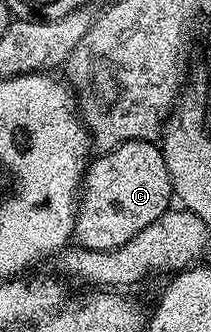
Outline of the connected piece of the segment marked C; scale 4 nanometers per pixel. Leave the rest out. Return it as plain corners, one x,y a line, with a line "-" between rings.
151,141
122,143
117,149
102,152
95,158
88,162
87,171
83,175
83,186
75,212
74,238
78,246
90,251
112,251
123,247
125,241
133,241
133,237
137,237
137,233
141,233
145,225
153,225
157,217
168,211
173,203
171,178
162,150

